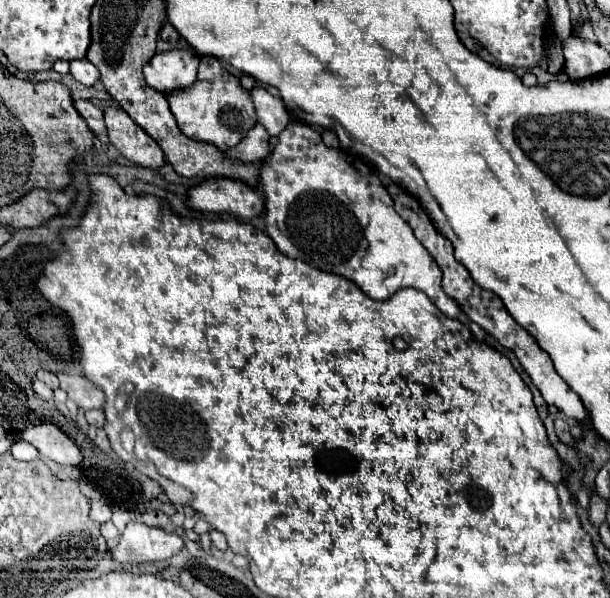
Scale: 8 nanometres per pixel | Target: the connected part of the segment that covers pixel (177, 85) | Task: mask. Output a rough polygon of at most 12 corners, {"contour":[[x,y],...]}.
{"contour":[[186,49],[156,53],[148,87],[168,95],[196,83],[200,57]]}

